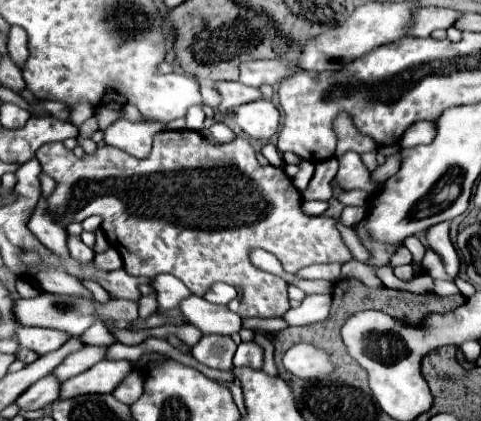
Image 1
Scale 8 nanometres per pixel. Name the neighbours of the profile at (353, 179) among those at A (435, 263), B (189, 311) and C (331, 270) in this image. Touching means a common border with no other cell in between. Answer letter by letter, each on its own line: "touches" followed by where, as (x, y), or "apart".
A: apart
B: apart
C: apart

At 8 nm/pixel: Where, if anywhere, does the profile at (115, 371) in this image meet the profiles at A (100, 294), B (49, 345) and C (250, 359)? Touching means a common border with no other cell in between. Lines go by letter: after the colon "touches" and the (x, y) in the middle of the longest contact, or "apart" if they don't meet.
A: apart
B: apart
C: apart

